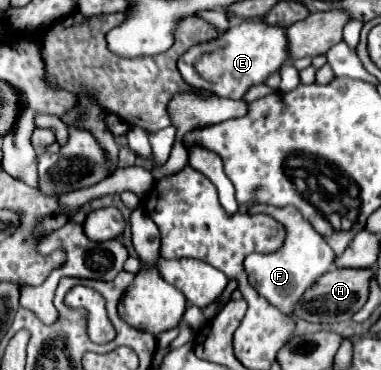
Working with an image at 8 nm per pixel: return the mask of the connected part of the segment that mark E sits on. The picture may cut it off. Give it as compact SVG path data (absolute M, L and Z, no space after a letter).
M242 22L236 26L232 24L226 32L218 34L216 40L190 48L178 60L178 70L190 86L212 90L222 98L240 100L252 86L264 84L274 72L278 72L286 60L286 28L268 26L266 22Z

